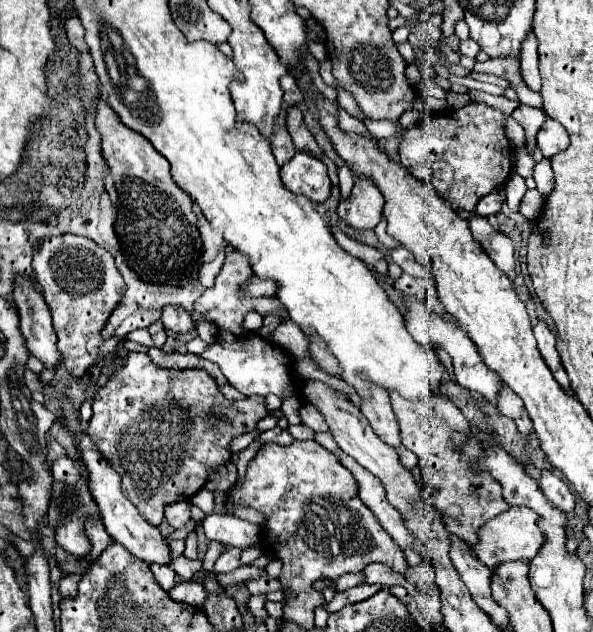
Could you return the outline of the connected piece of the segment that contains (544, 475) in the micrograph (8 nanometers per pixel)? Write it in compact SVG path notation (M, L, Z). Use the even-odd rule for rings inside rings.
M545 470L545 472L541 472L539 484L541 484L543 494L553 502L555 508L563 510L565 514L573 512L573 508L575 508L575 496L573 496L573 492L571 492L571 488L567 486L565 480L561 480L555 472L547 472Z

